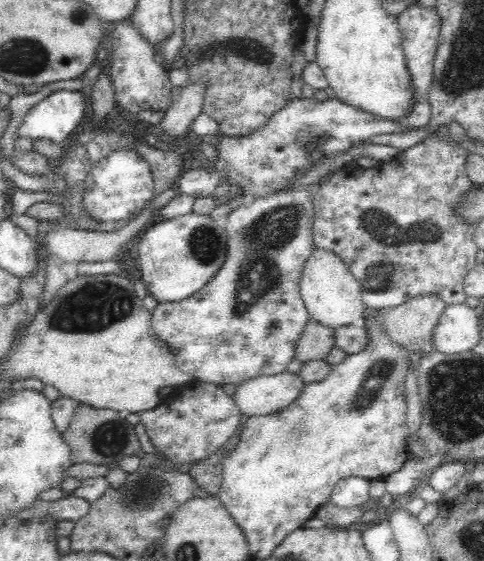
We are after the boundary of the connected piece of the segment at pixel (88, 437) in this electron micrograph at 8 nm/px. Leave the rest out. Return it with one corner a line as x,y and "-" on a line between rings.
78,404
73,420
63,433
64,441
70,446
71,464
115,464
127,455
138,453
138,436
134,432
134,425
126,420
126,415
126,410
114,411

